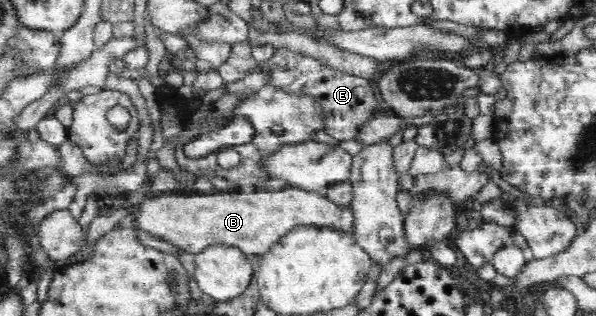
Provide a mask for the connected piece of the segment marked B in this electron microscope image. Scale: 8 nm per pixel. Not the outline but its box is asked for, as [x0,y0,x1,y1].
[137,187,356,256]

